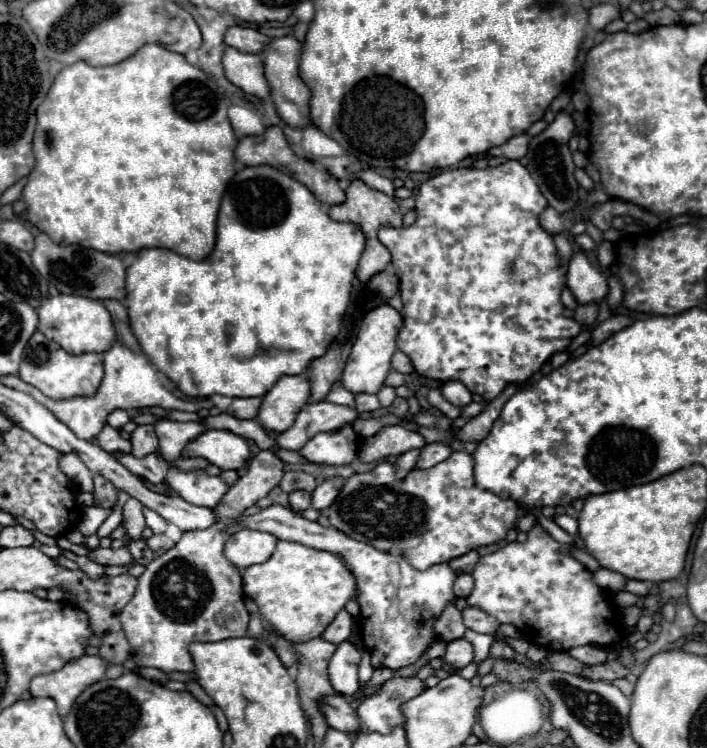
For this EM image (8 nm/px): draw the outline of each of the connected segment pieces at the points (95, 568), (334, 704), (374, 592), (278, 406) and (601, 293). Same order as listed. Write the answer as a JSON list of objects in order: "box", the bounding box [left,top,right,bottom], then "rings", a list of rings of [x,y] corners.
[{"box":[64,551,104,579],"rings":[[[64,551],[64,555],[66,555],[68,559],[72,559],[72,561],[76,561],[78,567],[80,567],[90,579],[98,579],[98,577],[104,575],[104,565],[98,565],[98,563],[94,563],[94,561],[88,559],[88,557],[78,557],[78,555],[74,555],[72,551]]]},{"box":[320,693,360,731],"rings":[[[338,693],[326,695],[320,703],[320,711],[328,727],[332,729],[338,729],[338,731],[358,731],[360,729],[358,715],[344,695],[338,695]]]},{"box":[238,505,456,669],"rings":[[[270,505],[256,515],[242,515],[238,523],[246,529],[268,531],[284,541],[296,541],[312,549],[330,551],[346,561],[358,585],[358,601],[362,607],[362,641],[370,651],[372,665],[376,669],[400,669],[416,663],[422,657],[422,653],[436,641],[436,633],[432,629],[434,621],[444,611],[446,603],[456,599],[452,591],[456,573],[448,567],[448,563],[432,565],[426,571],[412,569],[404,561],[404,557],[378,551],[376,547],[360,543],[334,527],[322,527],[318,521],[308,521],[290,507]]]},{"box":[256,375,310,433],"rings":[[[304,375],[282,377],[262,397],[256,419],[268,433],[282,433],[292,427],[298,411],[306,405],[308,397],[310,385]]]},{"box":[566,251,608,305],"rings":[[[576,251],[568,263],[566,283],[580,305],[600,303],[608,295],[608,281],[582,251]]]}]

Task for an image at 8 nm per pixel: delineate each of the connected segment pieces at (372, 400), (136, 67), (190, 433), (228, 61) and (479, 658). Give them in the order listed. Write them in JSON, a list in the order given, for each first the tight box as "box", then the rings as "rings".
[{"box":[356,393,380,413],"rings":[[[360,393],[356,395],[356,411],[358,413],[370,413],[370,411],[378,411],[380,403],[376,395],[368,395],[368,393]]]},{"box":[22,45,236,261],"rings":[[[150,45],[150,51],[138,51],[130,59],[110,65],[110,67],[92,67],[84,61],[64,67],[58,77],[54,79],[44,103],[36,111],[38,123],[34,133],[34,157],[36,165],[28,175],[28,183],[24,187],[22,199],[28,205],[28,221],[34,223],[40,231],[48,233],[56,243],[68,245],[84,245],[104,253],[122,253],[122,251],[140,251],[146,247],[164,247],[178,255],[184,255],[194,261],[202,261],[210,255],[216,243],[216,219],[220,209],[220,199],[226,191],[226,185],[234,177],[234,149],[236,149],[236,135],[226,115],[222,119],[214,119],[218,105],[216,85],[214,81],[198,67],[190,65],[184,55],[172,53],[162,45]]]},{"box":[154,419,206,459],"rings":[[[162,419],[154,425],[156,437],[160,441],[162,451],[174,451],[176,449],[176,459],[180,459],[180,453],[186,443],[196,439],[202,431],[206,431],[204,425],[200,423],[180,423],[180,421],[168,421]]]},{"box":[222,47,268,99],"rings":[[[226,47],[222,55],[226,79],[240,87],[244,93],[258,99],[268,97],[268,83],[264,77],[262,57],[256,53],[242,53],[234,47]]]},{"box":[464,629,494,663],"rings":[[[466,629],[464,633],[464,639],[470,641],[474,645],[474,663],[482,663],[488,653],[490,653],[490,648],[494,637],[492,635],[484,635],[484,633],[476,633],[472,629]]]}]

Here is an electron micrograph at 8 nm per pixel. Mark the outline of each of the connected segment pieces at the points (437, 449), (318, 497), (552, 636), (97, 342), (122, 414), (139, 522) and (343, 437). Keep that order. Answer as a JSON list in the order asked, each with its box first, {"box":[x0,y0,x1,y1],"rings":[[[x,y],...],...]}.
[{"box":[416,443,452,469],"rings":[[[442,443],[426,445],[426,447],[420,451],[420,457],[418,457],[416,467],[418,467],[418,469],[430,469],[430,467],[438,465],[440,461],[448,459],[450,453],[452,453],[452,451],[450,451],[448,445],[442,445]]]},{"box":[312,477,344,511],"rings":[[[332,477],[326,479],[322,485],[318,485],[312,493],[312,507],[322,511],[328,509],[332,505],[332,501],[340,495],[340,489],[344,487],[344,479],[342,477]]]},{"box":[466,525,618,651],"rings":[[[540,525],[528,531],[526,543],[508,543],[494,553],[482,555],[474,567],[476,587],[472,595],[466,599],[468,605],[476,605],[486,613],[494,615],[498,623],[512,623],[524,639],[532,645],[540,645],[554,651],[568,651],[580,645],[600,645],[608,647],[618,639],[618,627],[614,623],[614,609],[610,601],[602,595],[604,591],[594,585],[592,573],[576,559],[568,555],[570,545],[562,545],[554,541]]]},{"box":[36,295,116,353],"rings":[[[56,295],[56,297],[48,297],[44,299],[44,305],[40,305],[40,309],[36,309],[38,313],[38,331],[44,333],[44,337],[48,337],[50,341],[56,341],[64,351],[68,353],[104,353],[114,341],[116,341],[116,333],[112,327],[112,319],[110,313],[106,311],[106,307],[100,301],[92,301],[88,297],[80,297],[80,295]]]},{"box":[108,409,130,431],"rings":[[[122,409],[112,411],[112,413],[110,413],[110,417],[108,417],[108,425],[110,425],[110,427],[114,427],[114,429],[118,429],[118,431],[120,431],[128,421],[130,421],[130,415],[128,415],[126,411],[122,411]]]},{"box":[122,499,146,539],"rings":[[[136,499],[126,501],[122,525],[126,527],[126,535],[128,535],[128,537],[140,539],[140,533],[142,533],[142,529],[146,527],[146,523],[144,523],[144,519],[142,519],[142,503],[138,503]]]},{"box":[300,425,360,465],"rings":[[[344,425],[336,431],[326,431],[314,435],[300,453],[318,465],[350,465],[358,455],[360,437],[354,433],[352,425]]]}]

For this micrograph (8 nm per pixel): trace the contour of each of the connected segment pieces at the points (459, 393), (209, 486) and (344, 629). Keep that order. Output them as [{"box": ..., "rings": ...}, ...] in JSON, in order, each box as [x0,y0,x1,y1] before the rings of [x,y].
[{"box":[442,381,472,407],"rings":[[[448,381],[442,387],[442,395],[446,401],[450,401],[456,407],[466,407],[472,403],[472,393],[460,383],[460,381]]]},{"box":[166,469,228,509],"rings":[[[170,469],[166,483],[188,503],[210,509],[220,505],[222,497],[228,493],[228,485],[220,477],[210,477],[200,469],[190,473]]]},{"box":[324,609,352,645],"rings":[[[342,609],[336,615],[336,619],[328,625],[328,629],[324,631],[324,639],[338,645],[338,643],[346,641],[350,637],[350,633],[352,633],[352,615],[346,609]]]}]

